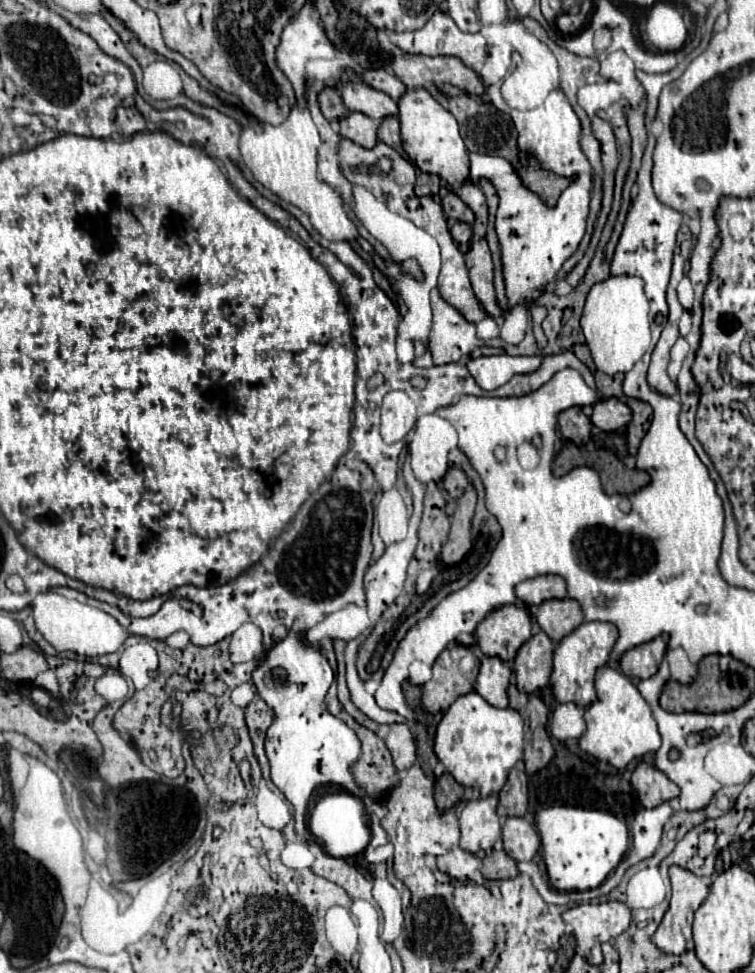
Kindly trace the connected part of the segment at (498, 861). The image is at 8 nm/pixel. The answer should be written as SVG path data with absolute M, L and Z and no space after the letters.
M493 849L483 857L481 873L487 879L513 879L519 871L517 871L517 863L505 851Z

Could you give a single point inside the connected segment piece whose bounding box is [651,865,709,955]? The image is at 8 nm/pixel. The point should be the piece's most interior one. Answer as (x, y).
(688, 891)

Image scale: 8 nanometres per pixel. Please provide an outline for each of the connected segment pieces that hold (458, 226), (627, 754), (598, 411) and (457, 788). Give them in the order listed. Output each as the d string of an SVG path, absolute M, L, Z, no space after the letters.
M453 223L451 237L457 243L469 243L469 239L471 239L471 227L467 223Z
M603 665L595 675L597 699L585 707L585 733L579 737L579 747L599 761L607 761L617 769L625 769L629 761L645 753L655 753L661 747L657 723L651 715L647 701L643 701L639 689L619 671Z
M615 397L601 399L593 405L591 421L593 421L593 425L597 425L603 431L615 431L631 421L631 409Z
M443 773L435 783L435 801L441 809L453 807L463 797L463 787L449 775Z

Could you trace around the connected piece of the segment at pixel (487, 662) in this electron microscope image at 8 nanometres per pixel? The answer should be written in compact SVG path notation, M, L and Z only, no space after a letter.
M483 657L481 669L475 681L475 691L491 705L507 707L507 685L511 677L511 667L499 657Z

